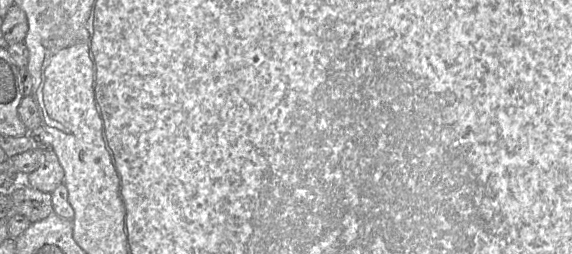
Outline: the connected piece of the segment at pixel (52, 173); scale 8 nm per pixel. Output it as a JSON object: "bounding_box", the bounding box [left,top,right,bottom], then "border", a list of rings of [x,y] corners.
{"bounding_box":[22,149,64,193],"border":[[[46,149],[43,164],[35,171],[23,176],[22,180],[32,188],[52,193],[64,182],[64,175],[64,169],[55,152],[52,149]]]}

